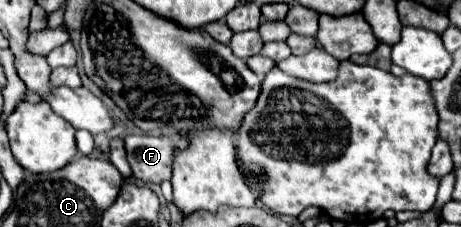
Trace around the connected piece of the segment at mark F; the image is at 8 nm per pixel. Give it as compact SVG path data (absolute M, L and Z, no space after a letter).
M179 132L161 136L127 136L125 150L135 178L161 184L173 176L173 158L185 150L189 140Z

